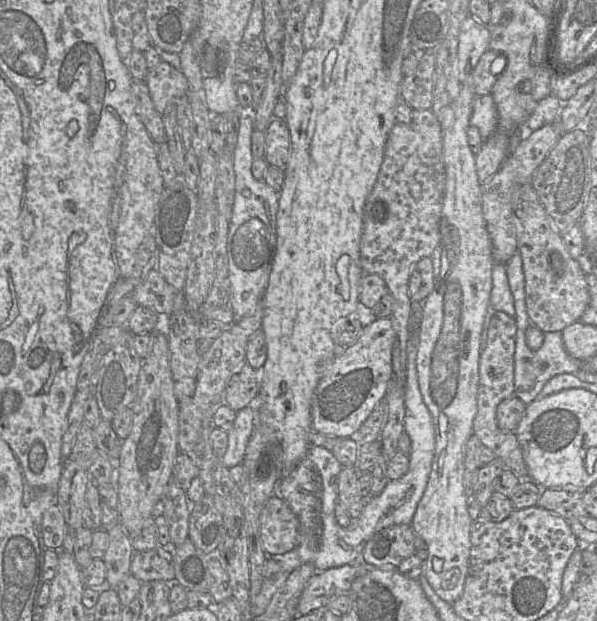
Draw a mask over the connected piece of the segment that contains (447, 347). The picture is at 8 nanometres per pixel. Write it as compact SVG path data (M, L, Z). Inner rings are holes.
M468 16L460 26L457 52L460 91L458 97L445 107L443 121L440 124L445 165L445 191L439 225L442 248L441 267L433 290L421 305L416 355L419 389L431 414L435 430L435 453L429 480L411 526L415 534L427 544L428 557L423 563L422 573L425 574L435 593L449 604L454 603L462 595L469 568L470 531L473 520L468 511L468 495L464 483L465 446L473 433L473 420L477 413L481 333L486 310L490 304L494 265L492 243L482 214L481 184L476 172L475 155L467 138L467 129L470 126L473 102L476 97L472 84L472 72L481 55L489 49L490 33L491 28L473 16Z

